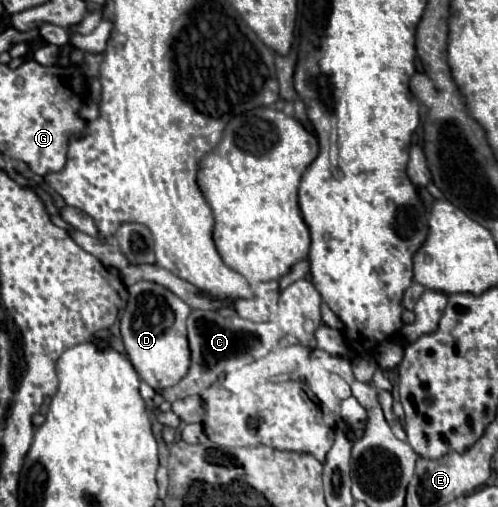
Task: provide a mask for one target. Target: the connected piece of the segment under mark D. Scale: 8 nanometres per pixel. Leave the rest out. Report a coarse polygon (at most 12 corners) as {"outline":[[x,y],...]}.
{"outline":[[141,280],[121,316],[125,352],[153,390],[191,364],[191,308]]}

